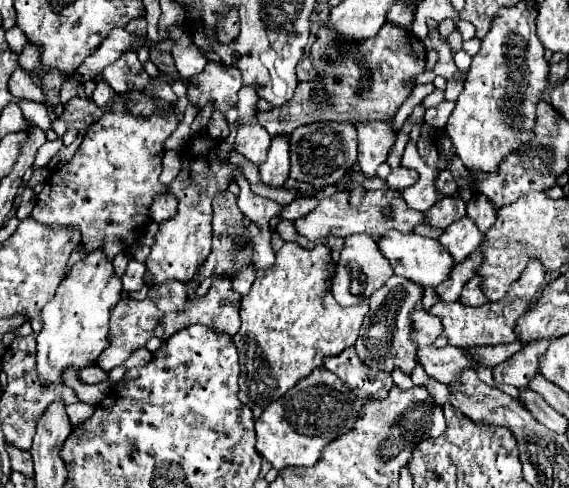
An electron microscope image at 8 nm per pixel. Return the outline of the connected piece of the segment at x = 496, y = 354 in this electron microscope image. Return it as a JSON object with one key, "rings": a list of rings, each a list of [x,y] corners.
{"rings":[[[512,342],[512,344],[498,344],[492,348],[466,348],[466,352],[472,352],[472,356],[480,356],[480,360],[488,364],[488,368],[494,368],[500,362],[514,356],[516,352],[520,352],[520,348],[522,348],[520,342]]]}

